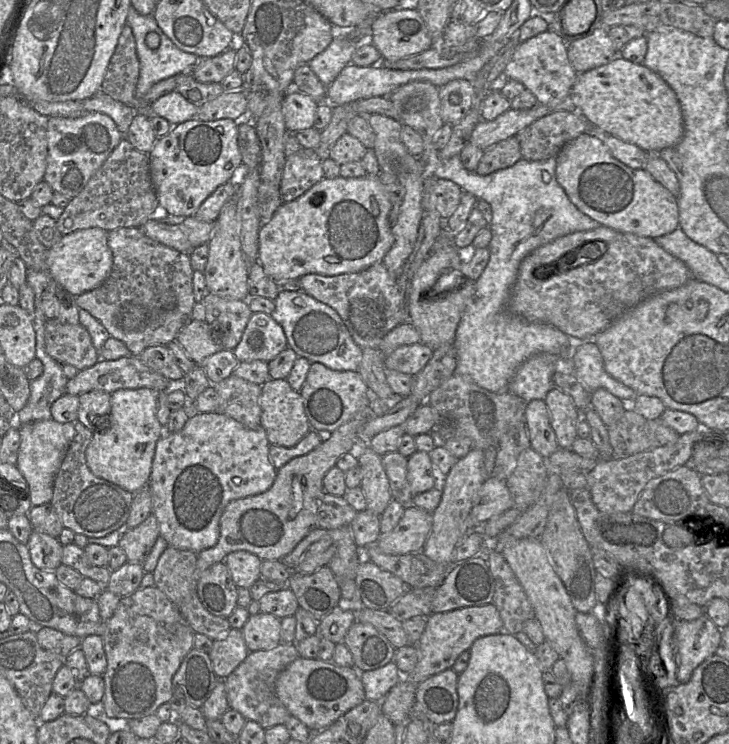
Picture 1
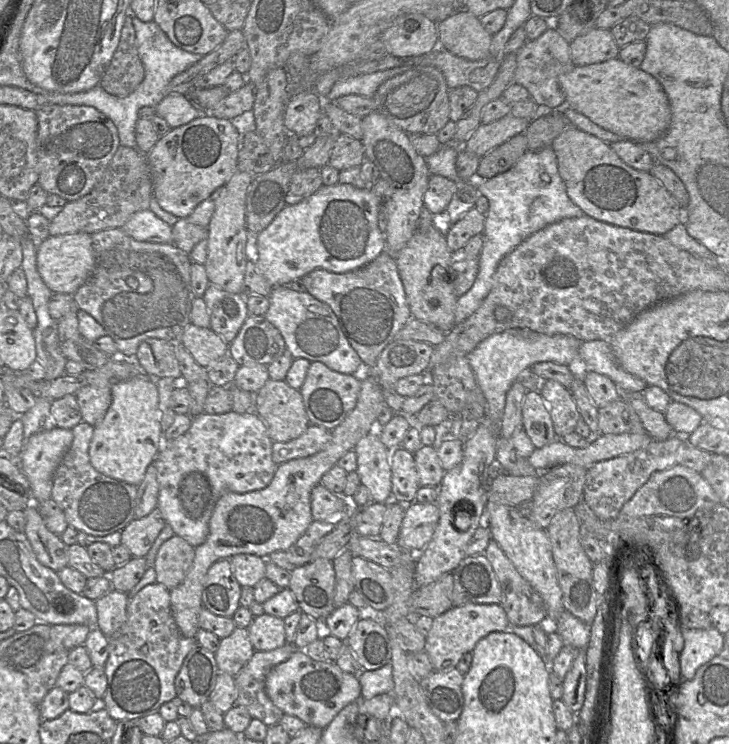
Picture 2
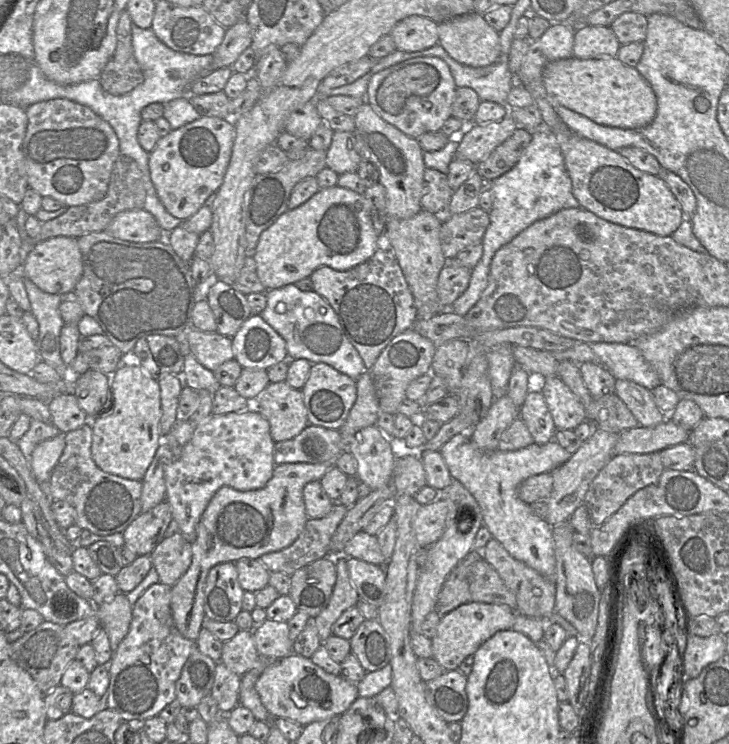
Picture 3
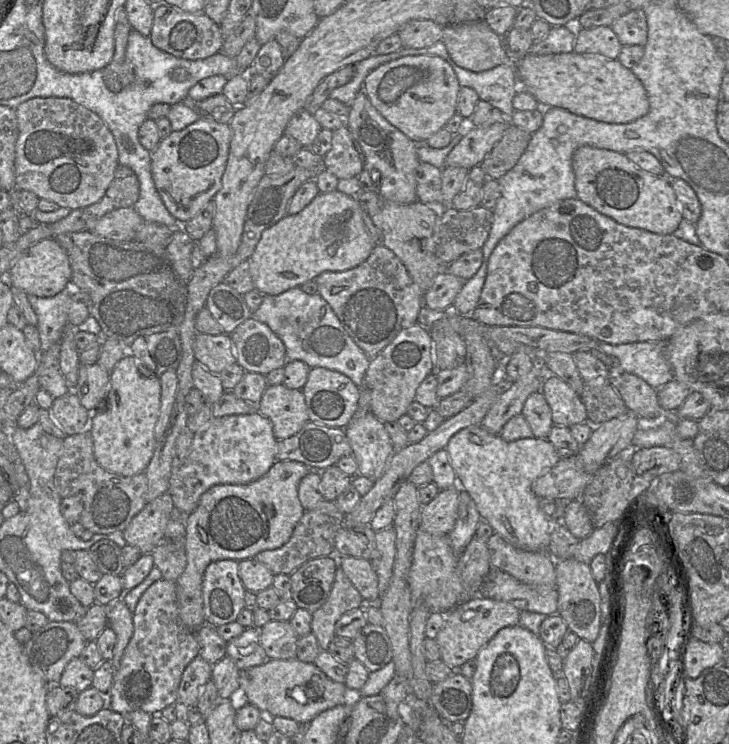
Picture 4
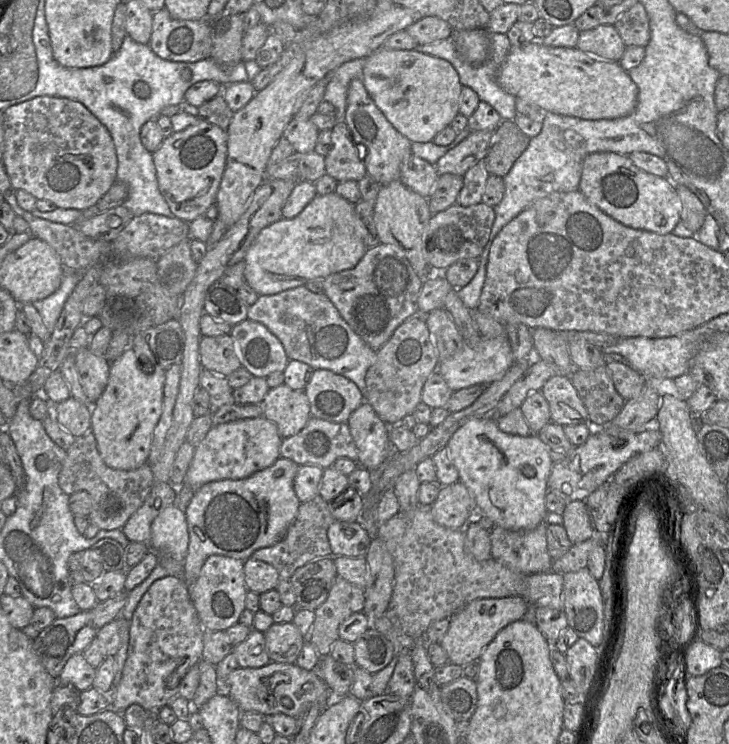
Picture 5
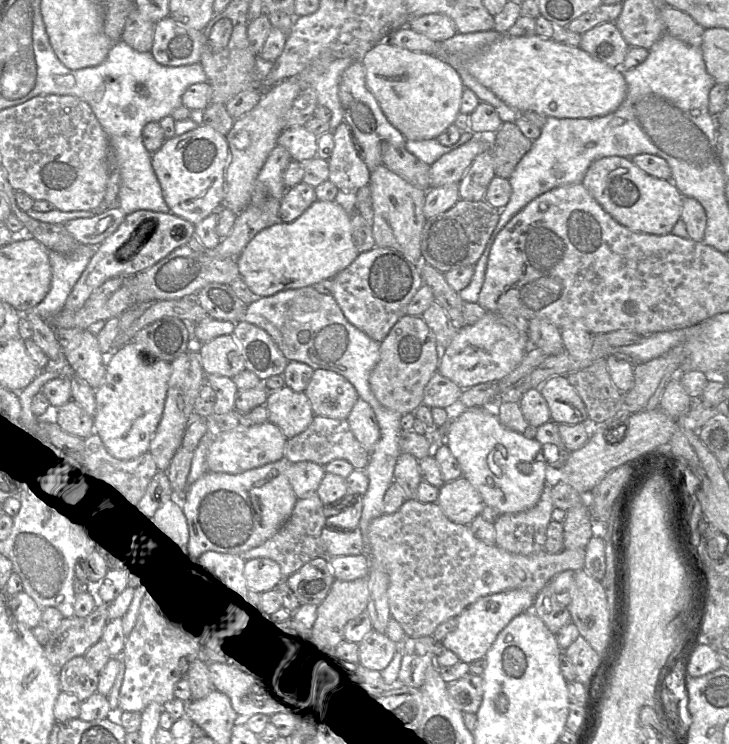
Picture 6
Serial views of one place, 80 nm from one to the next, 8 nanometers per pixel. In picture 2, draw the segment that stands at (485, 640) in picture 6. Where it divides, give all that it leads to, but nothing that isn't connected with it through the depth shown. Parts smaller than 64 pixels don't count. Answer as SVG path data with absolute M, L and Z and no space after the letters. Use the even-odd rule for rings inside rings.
M464 604L452 607L433 618L424 651L429 656L434 671L449 671L456 667L464 654L473 651L479 640L492 632L509 631L509 625L506 612L500 604Z

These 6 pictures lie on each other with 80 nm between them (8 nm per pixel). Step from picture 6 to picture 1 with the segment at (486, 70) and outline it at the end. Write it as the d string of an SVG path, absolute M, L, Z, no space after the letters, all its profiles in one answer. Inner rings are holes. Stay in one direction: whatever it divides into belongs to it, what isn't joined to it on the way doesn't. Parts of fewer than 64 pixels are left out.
M620 55L605 65L579 73L571 88L571 97L577 111L593 128L635 144L648 154L677 145L684 134L681 107L673 89L648 67L632 63Z

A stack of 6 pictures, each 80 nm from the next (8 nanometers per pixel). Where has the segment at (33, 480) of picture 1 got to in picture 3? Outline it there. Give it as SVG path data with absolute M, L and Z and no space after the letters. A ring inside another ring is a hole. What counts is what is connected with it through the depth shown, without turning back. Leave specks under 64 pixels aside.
M61 432L56 437L41 442L34 449L30 468L38 483L49 482L65 448L65 434Z

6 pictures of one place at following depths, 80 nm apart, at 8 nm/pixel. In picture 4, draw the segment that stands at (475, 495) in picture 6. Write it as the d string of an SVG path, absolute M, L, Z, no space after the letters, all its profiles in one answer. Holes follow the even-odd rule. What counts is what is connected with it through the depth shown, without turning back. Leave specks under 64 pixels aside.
M460 488L440 490L427 505L422 506L420 528L433 535L448 535L458 517Z

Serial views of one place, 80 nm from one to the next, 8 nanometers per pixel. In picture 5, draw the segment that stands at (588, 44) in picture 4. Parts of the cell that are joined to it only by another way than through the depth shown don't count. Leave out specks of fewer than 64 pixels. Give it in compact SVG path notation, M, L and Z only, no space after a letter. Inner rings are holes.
M612 24L579 32L577 48L594 57L619 62L626 46Z

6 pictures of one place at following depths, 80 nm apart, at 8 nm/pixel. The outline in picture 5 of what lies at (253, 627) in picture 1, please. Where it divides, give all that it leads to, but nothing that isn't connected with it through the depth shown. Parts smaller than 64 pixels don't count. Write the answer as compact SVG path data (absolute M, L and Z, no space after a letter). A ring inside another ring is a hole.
M273 623L264 633L270 661L293 664L308 636L302 635L294 623Z

